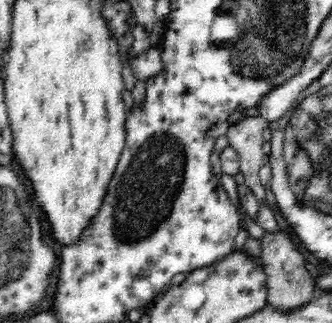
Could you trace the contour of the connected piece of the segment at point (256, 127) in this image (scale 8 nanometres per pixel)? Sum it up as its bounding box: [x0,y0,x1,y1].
[226,116,268,206]

